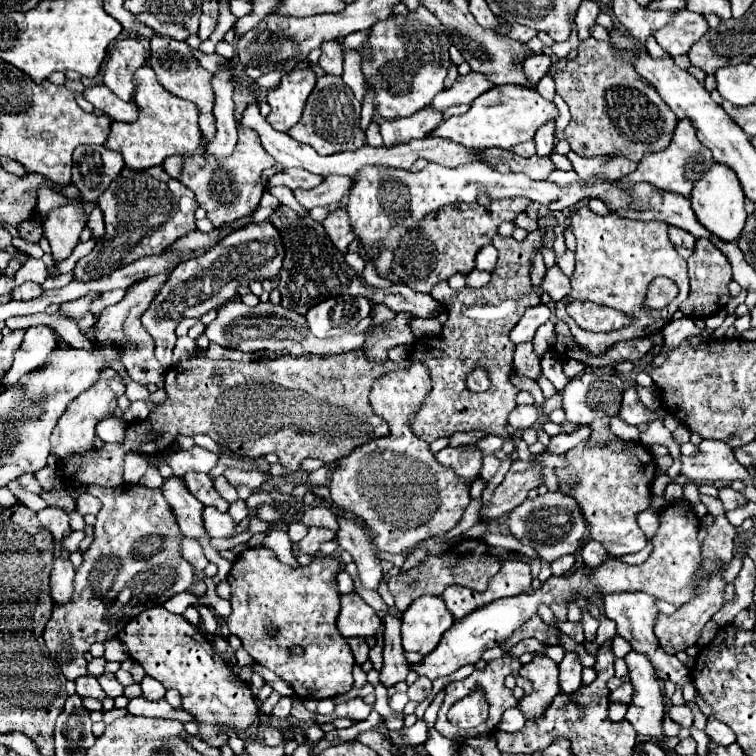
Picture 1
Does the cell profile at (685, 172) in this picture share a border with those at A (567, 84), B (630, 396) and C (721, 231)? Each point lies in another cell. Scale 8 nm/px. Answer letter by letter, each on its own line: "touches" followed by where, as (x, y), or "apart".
A: touches (664, 147)
B: apart
C: touches (699, 178)

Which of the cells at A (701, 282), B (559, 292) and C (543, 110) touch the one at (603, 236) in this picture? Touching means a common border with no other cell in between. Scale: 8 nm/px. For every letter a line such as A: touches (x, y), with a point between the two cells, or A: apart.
A: touches (688, 284)
B: touches (567, 294)
C: apart

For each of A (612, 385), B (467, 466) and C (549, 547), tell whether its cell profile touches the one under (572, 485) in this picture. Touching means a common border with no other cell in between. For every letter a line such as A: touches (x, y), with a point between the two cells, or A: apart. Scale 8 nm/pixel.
A: touches (598, 417)
B: apart
C: touches (579, 509)

